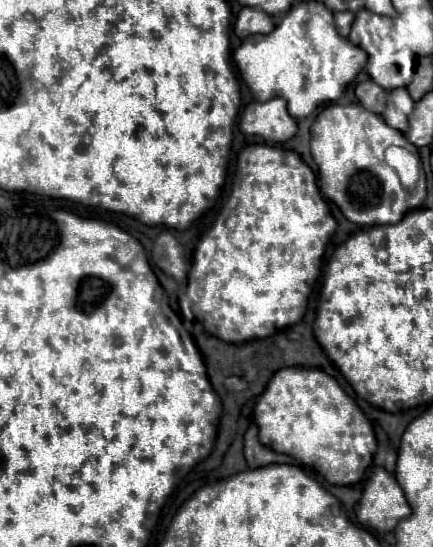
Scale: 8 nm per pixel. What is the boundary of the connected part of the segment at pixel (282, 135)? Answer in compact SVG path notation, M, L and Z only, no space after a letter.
M272 98L268 102L250 102L242 112L240 130L244 134L262 136L266 142L286 142L296 134L298 126L288 114L286 102Z

